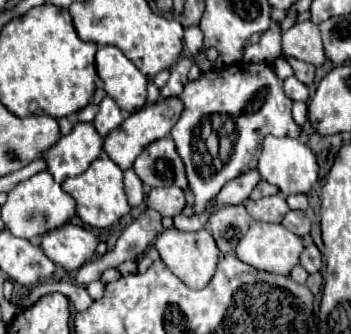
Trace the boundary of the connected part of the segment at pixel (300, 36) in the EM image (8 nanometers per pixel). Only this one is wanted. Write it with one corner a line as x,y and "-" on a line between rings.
311,20
291,26
287,32
283,32
283,54
309,62
313,66
323,66
325,54
319,28

